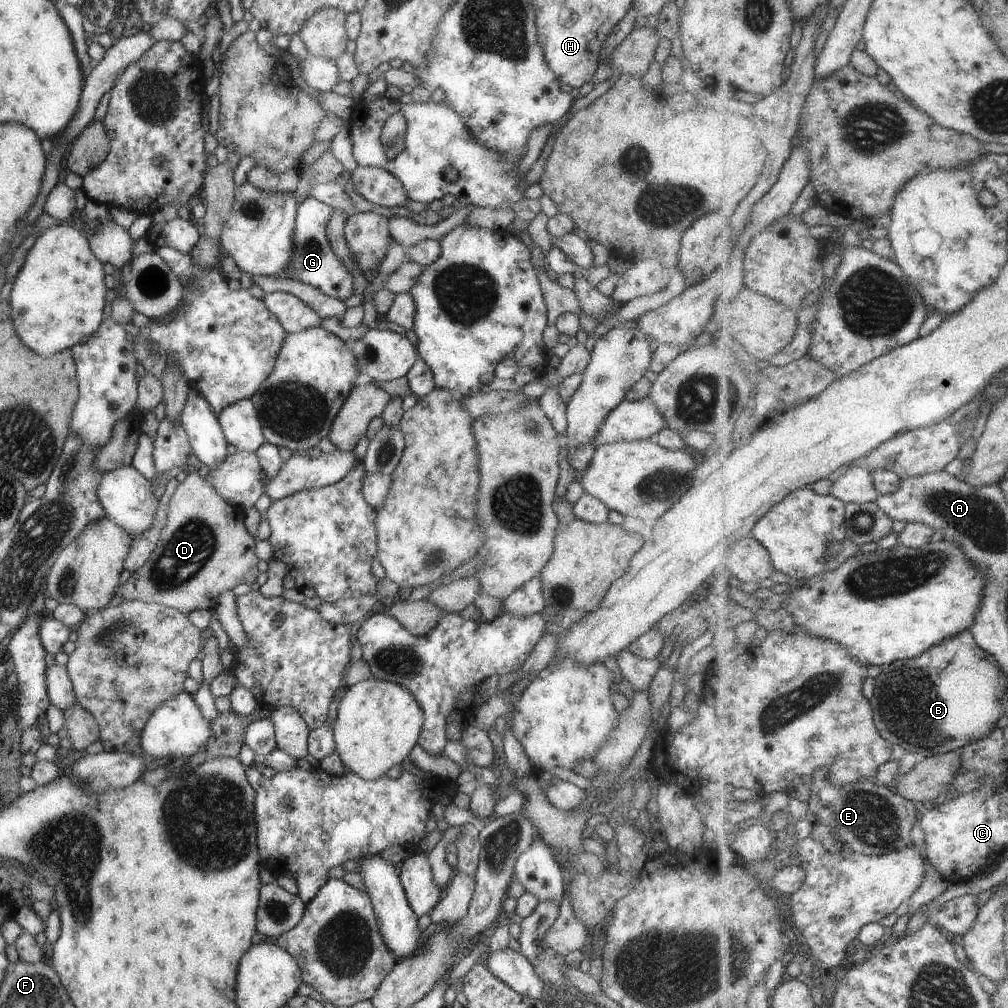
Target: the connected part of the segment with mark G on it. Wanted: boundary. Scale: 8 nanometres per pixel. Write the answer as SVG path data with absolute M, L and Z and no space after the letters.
M313 197L303 199L296 206L294 229L292 234L293 252L288 266L276 277L289 277L300 283L312 286L323 294L343 301L353 294L353 281L348 269L334 254L326 237L326 222L331 216L332 208Z

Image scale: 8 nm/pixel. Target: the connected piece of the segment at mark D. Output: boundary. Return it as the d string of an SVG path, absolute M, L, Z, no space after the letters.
M191 462L186 475L177 485L168 502L165 524L149 558L137 569L124 584L116 588L115 595L122 596L123 601L140 600L146 603L159 603L186 615L192 610L203 608L213 612L217 597L227 589L239 583L251 584L258 574L257 556L253 551L254 539L249 536L243 525L244 511L230 505L217 494L209 481L203 476L200 466Z

